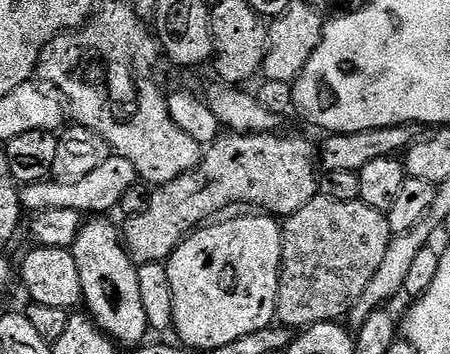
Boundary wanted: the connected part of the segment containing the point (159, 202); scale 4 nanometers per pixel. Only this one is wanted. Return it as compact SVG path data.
M268 131L262 135L239 135L225 133L208 144L201 156L201 163L194 171L175 177L175 181L160 184L150 194L147 209L143 213L128 216L123 223L123 242L129 258L134 263L165 263L173 256L177 246L194 231L216 220L228 207L246 203L246 208L260 209L274 217L288 217L299 213L307 201L319 194L319 163L315 158L315 147L297 135L281 135Z

